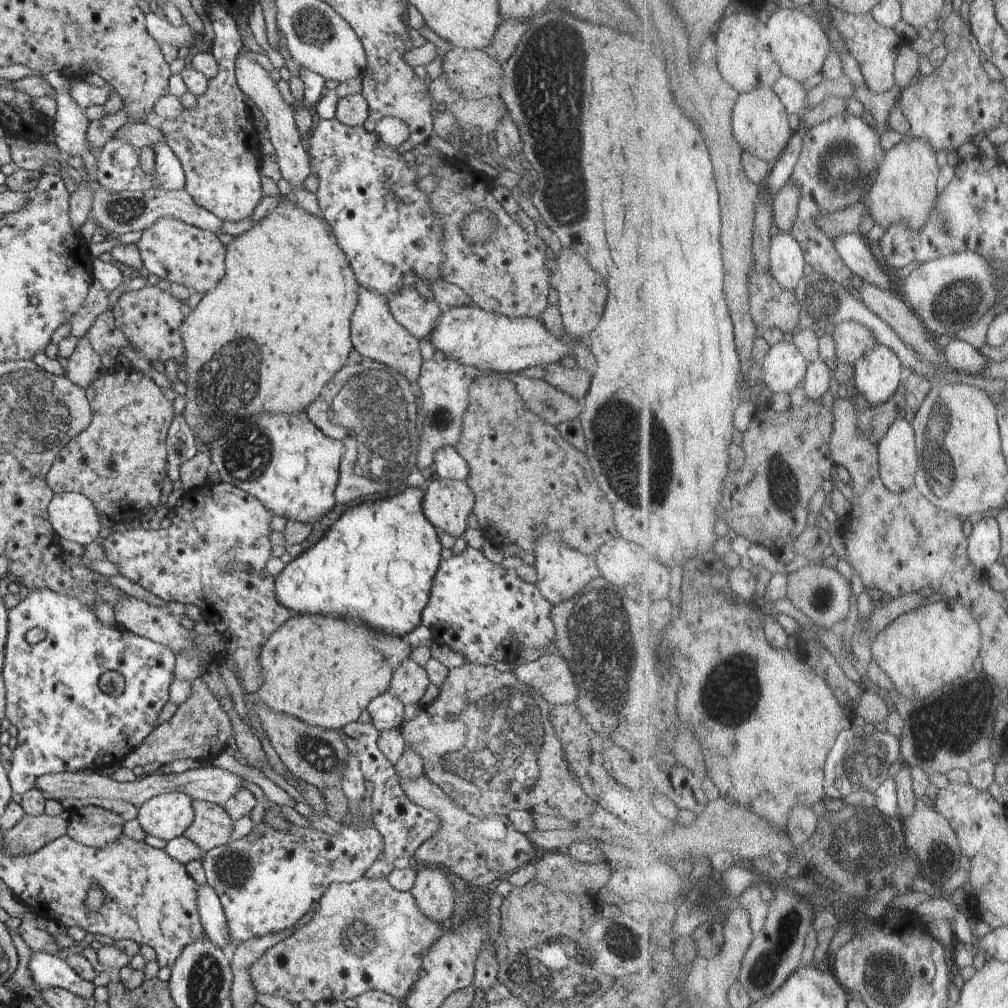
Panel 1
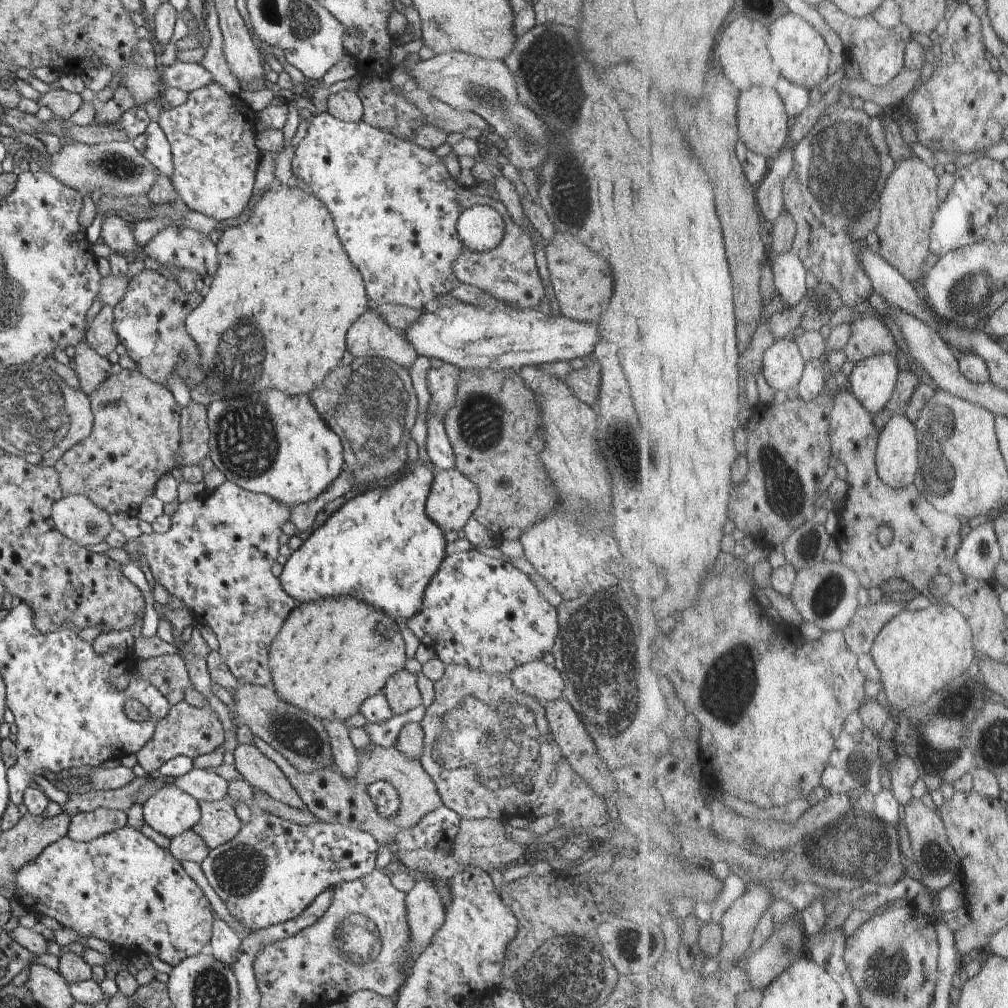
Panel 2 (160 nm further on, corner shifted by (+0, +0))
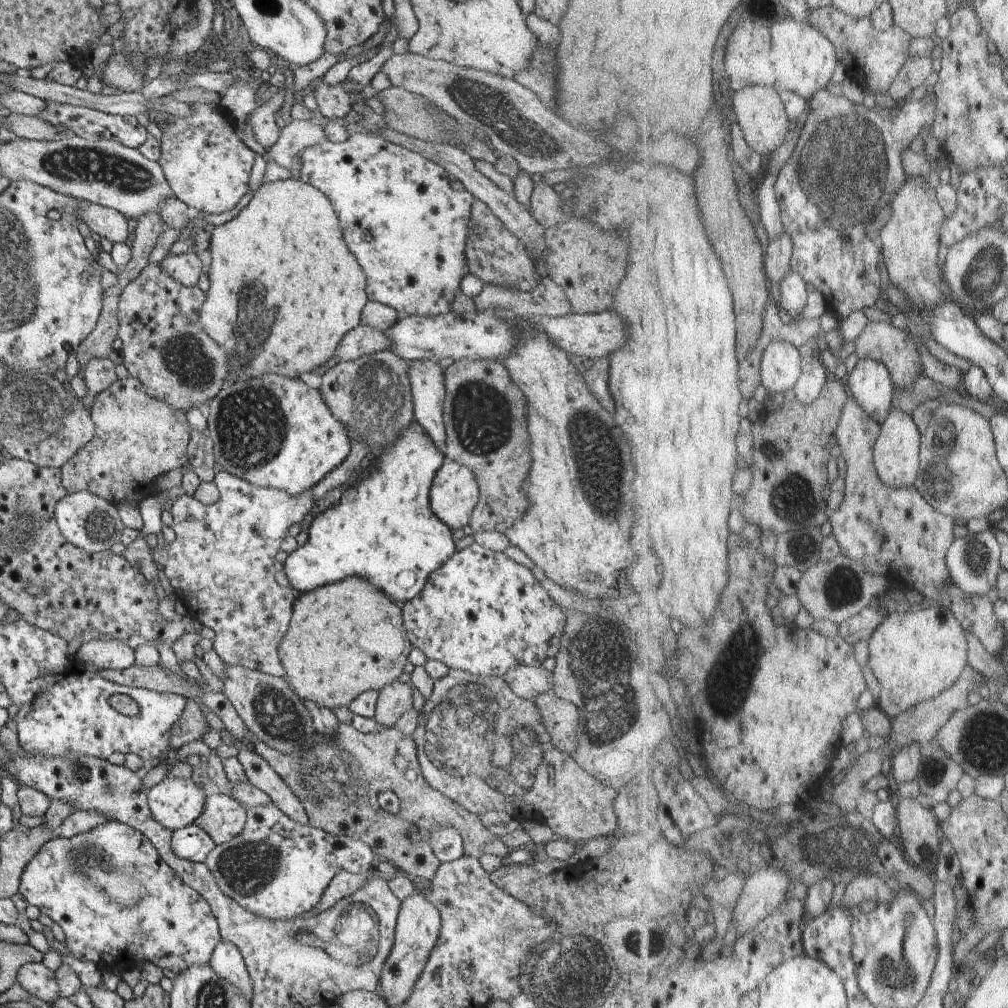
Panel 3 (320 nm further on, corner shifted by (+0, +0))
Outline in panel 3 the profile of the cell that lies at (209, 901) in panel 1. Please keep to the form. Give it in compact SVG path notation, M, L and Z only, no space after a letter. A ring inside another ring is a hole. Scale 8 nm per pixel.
M226 941L218 943L209 964L216 974L237 987L239 993L251 1002L254 994L253 980L238 948Z

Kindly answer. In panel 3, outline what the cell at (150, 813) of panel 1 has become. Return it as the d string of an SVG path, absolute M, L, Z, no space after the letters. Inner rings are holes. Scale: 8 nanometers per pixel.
M166 777L147 791L154 820L171 832L194 823L202 814L206 799L203 788L192 778Z

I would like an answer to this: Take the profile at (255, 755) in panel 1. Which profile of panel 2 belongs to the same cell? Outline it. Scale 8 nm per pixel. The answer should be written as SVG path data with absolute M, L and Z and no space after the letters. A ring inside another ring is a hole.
M256 745L237 746L233 755L235 768L252 787L264 791L288 806L297 809L306 808L304 801L281 768L272 759L262 754Z

